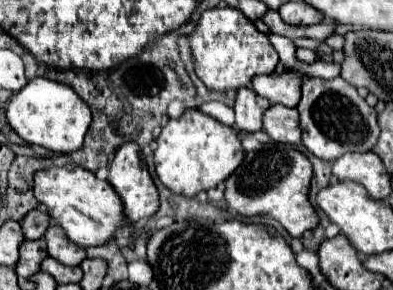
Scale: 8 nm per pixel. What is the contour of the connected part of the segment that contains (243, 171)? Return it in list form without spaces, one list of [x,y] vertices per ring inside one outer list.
[[[269,143],[267,149],[247,153],[243,163],[225,181],[225,201],[239,215],[269,215],[277,219],[291,237],[301,237],[319,225],[317,211],[309,203],[311,177],[311,161],[301,151],[287,143]]]

